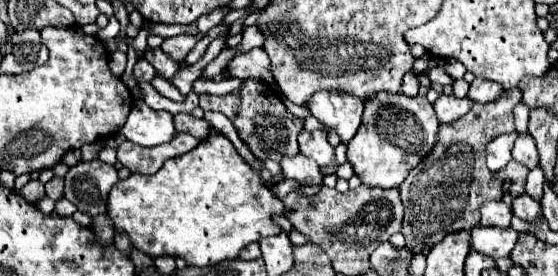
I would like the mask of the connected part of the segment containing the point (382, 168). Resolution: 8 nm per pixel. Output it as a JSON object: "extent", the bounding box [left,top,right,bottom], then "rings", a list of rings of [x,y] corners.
{"extent":[347,95,439,189],"rings":[[[377,95],[365,103],[363,123],[357,135],[347,143],[347,161],[353,165],[355,175],[367,187],[393,189],[403,183],[413,167],[423,161],[423,155],[435,145],[439,121],[433,105],[425,97],[405,95]]]}

